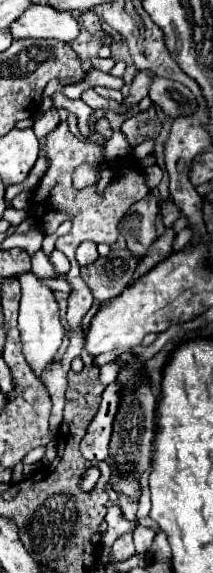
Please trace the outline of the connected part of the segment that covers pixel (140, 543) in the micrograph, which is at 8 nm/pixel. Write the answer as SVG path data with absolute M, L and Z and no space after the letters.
M137 523L135 525L135 531L133 531L133 539L135 539L135 549L137 551L149 551L151 543L153 543L153 537L155 537L155 531Z

